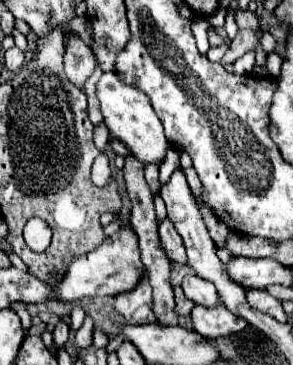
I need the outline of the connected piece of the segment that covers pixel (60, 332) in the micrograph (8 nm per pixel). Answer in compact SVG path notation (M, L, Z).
M60 320L60 322L56 324L56 328L54 328L52 336L54 336L54 344L62 348L62 346L68 342L68 324Z

